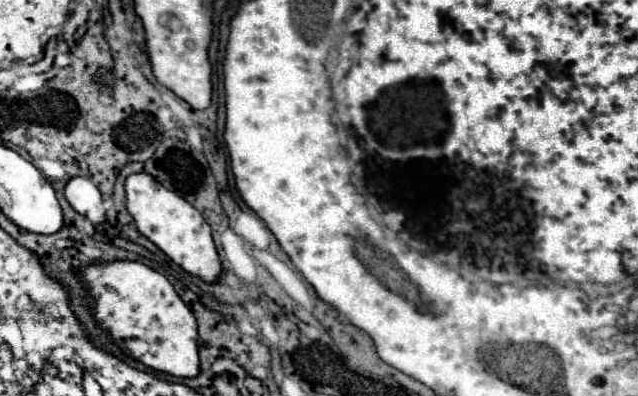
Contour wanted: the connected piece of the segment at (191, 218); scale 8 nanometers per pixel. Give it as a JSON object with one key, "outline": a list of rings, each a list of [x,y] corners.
{"outline":[[[148,172],[130,174],[126,178],[126,208],[132,214],[138,230],[186,272],[196,274],[206,282],[214,282],[220,276],[220,258],[212,242],[210,226],[202,214],[178,194],[166,190]]]}

